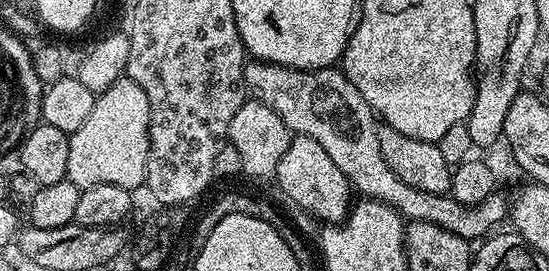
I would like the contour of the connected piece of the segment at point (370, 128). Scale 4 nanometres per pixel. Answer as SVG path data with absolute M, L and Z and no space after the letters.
M247 62L243 66L243 77L250 99L259 100L265 106L269 106L269 110L273 110L273 114L277 114L277 118L281 118L281 122L285 122L285 126L292 134L313 138L313 142L318 142L325 149L325 154L329 154L329 158L333 158L333 162L337 162L337 170L341 170L341 174L345 174L352 189L360 197L381 200L384 204L390 204L403 217L404 221L420 220L433 223L435 226L459 235L468 242L479 242L492 230L498 229L500 227L498 224L502 220L504 223L508 219L509 200L508 197L502 196L502 191L492 192L491 196L485 198L485 202L480 204L459 204L449 194L430 196L427 192L422 192L401 182L401 178L397 178L397 174L393 174L393 170L389 170L389 162L385 162L385 157L381 155L381 141L377 139L377 130L380 125L377 123L375 113L371 111L365 98L361 98L357 86L353 86L353 82L349 82L347 75L338 67L316 68L310 72L297 68L286 68L280 64Z

